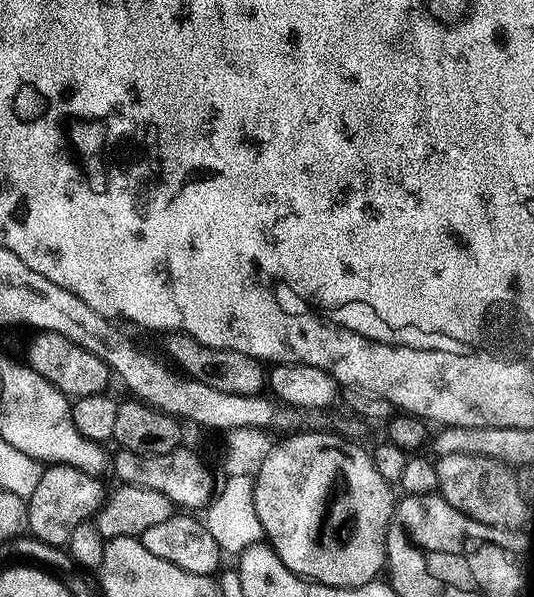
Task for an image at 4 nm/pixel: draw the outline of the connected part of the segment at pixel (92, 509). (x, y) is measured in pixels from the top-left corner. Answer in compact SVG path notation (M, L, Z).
M49 464L41 472L38 487L27 497L28 527L32 537L46 544L67 546L74 527L83 521L92 521L106 500L103 480L91 477L86 471L78 471L69 465Z

